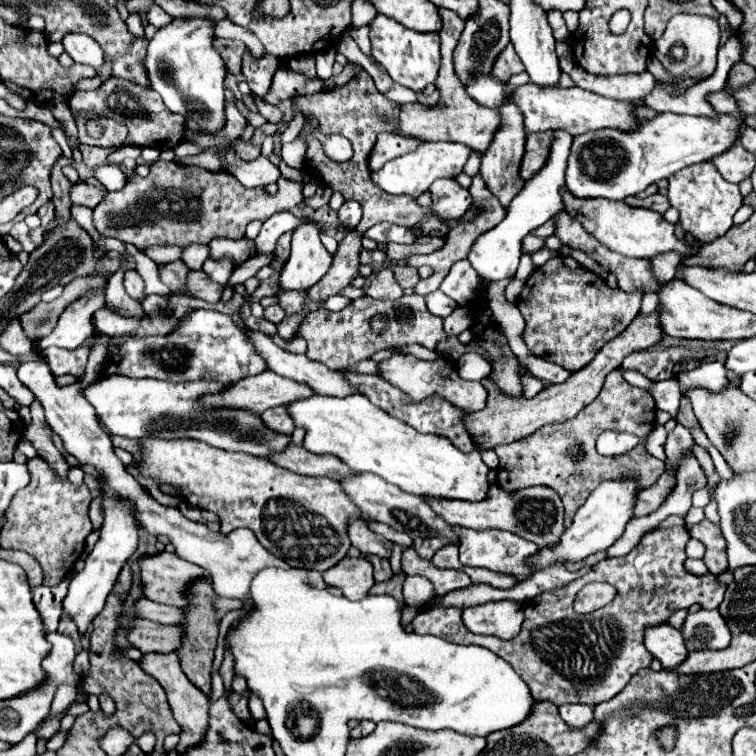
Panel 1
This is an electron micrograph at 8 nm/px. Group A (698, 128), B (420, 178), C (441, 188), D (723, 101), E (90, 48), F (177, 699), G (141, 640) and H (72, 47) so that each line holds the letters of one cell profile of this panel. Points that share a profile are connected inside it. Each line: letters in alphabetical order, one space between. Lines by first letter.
A
B
C
D
E H
F
G

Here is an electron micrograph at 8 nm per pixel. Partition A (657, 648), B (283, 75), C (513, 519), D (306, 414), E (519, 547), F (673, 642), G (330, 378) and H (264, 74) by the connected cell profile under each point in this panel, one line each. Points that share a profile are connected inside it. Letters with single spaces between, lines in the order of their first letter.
A F
B
C
D
E
G
H

